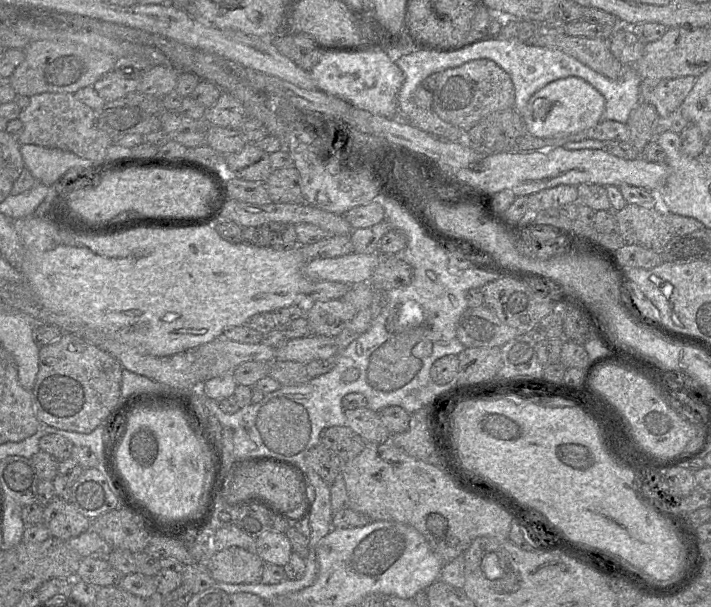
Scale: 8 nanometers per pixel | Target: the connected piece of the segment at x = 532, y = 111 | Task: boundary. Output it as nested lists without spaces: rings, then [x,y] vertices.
[[[577,77],[549,83],[529,99],[521,117],[527,134],[535,137],[563,137],[575,135],[602,120],[605,98],[593,86]]]

